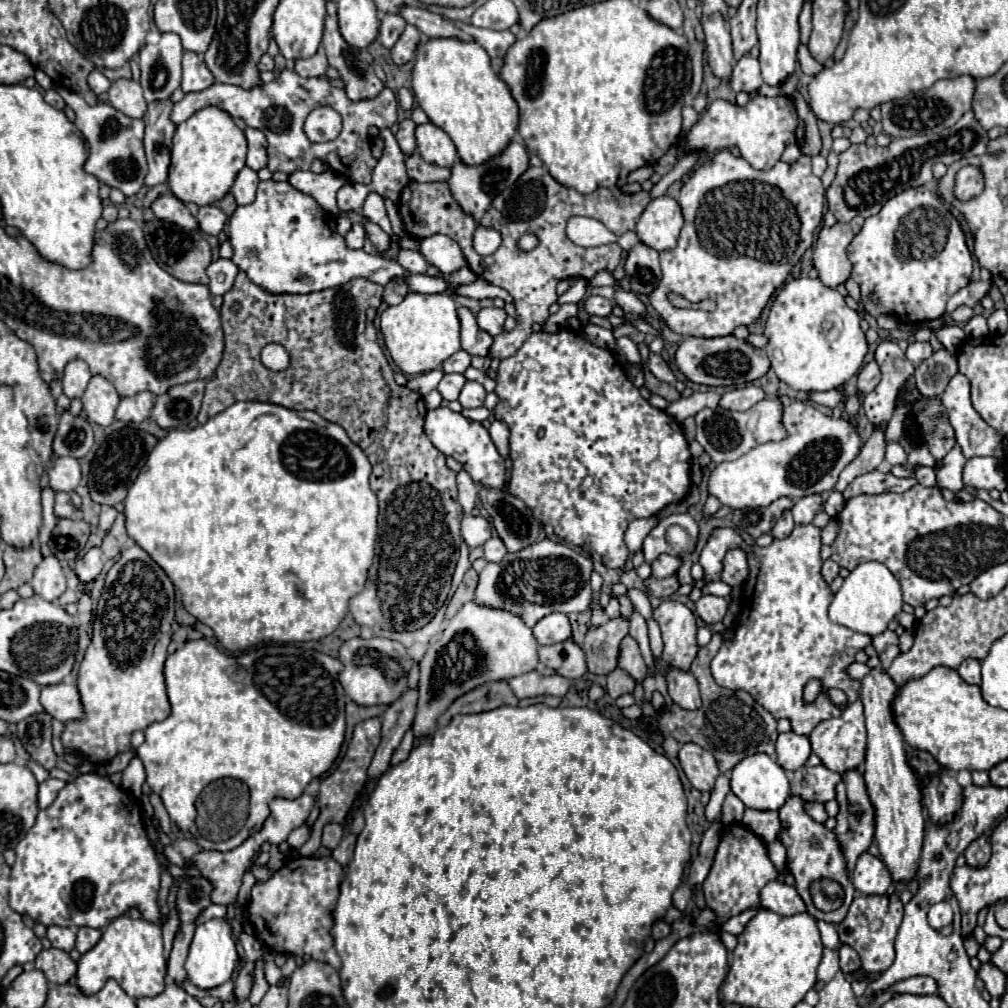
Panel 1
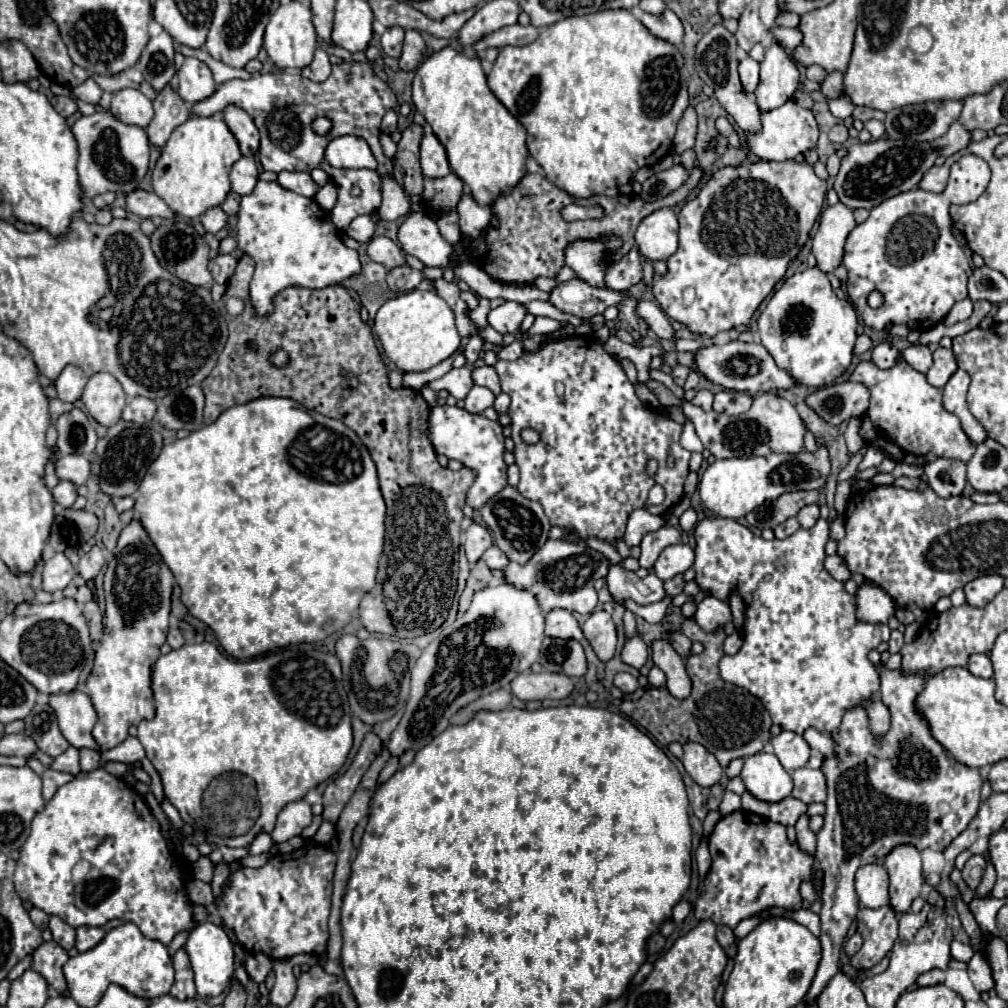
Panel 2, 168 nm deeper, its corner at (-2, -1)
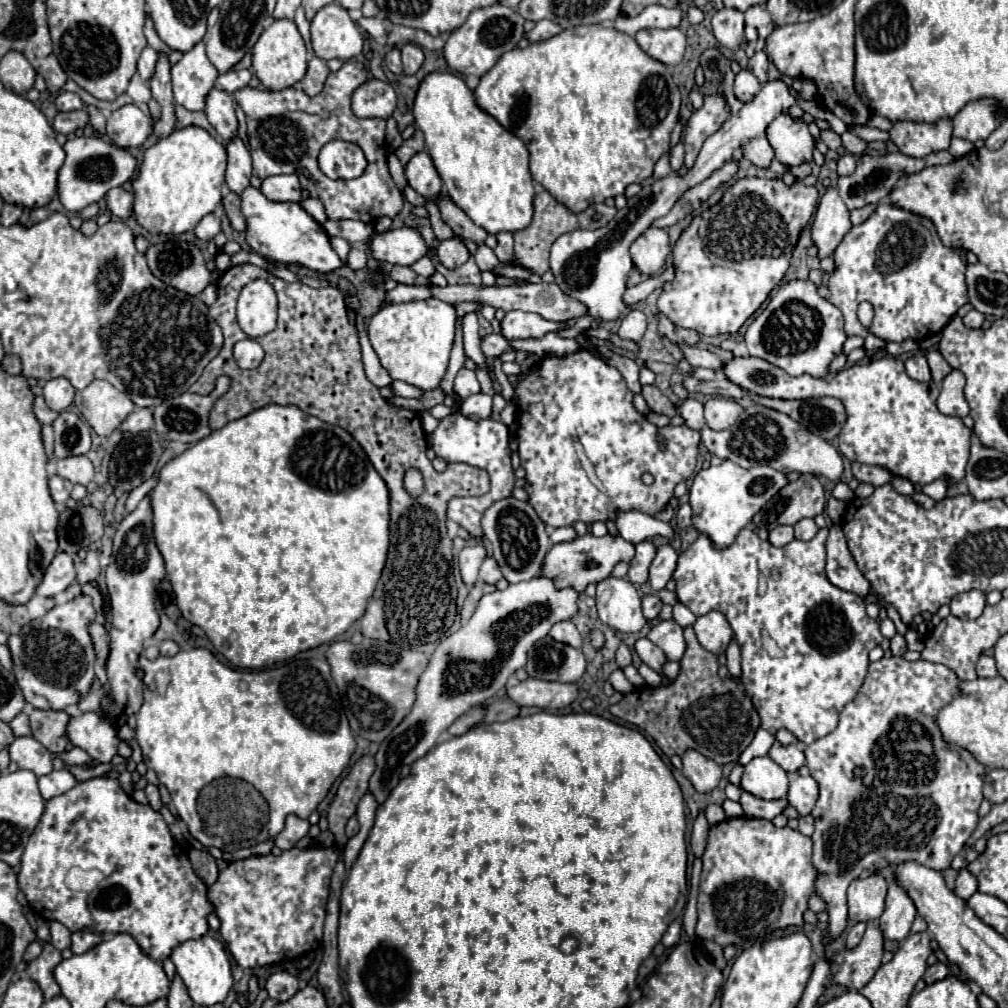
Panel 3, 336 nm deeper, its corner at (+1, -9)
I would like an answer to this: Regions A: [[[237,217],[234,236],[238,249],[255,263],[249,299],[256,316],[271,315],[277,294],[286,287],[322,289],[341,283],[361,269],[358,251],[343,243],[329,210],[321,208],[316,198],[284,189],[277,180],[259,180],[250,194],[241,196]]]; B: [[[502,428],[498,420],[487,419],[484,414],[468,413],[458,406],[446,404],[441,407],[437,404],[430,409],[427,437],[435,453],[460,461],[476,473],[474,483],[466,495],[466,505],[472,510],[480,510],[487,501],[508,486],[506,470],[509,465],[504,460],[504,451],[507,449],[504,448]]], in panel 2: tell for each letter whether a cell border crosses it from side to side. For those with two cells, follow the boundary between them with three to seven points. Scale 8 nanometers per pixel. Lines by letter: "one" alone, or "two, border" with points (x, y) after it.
A: one
B: one

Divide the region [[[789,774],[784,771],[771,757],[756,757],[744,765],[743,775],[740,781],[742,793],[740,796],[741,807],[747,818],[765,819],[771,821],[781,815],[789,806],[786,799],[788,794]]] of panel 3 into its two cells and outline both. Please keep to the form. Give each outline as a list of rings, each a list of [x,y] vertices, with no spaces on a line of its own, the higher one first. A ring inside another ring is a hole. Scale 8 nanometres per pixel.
[[[756,757],[744,765],[740,787],[766,801],[784,799],[788,794],[789,777],[771,757]]]
[[[742,790],[740,803],[745,817],[765,819],[767,821],[771,821],[774,817],[781,815],[786,807],[789,806],[786,798],[766,801],[766,799],[759,799],[759,797],[755,797],[745,790]]]

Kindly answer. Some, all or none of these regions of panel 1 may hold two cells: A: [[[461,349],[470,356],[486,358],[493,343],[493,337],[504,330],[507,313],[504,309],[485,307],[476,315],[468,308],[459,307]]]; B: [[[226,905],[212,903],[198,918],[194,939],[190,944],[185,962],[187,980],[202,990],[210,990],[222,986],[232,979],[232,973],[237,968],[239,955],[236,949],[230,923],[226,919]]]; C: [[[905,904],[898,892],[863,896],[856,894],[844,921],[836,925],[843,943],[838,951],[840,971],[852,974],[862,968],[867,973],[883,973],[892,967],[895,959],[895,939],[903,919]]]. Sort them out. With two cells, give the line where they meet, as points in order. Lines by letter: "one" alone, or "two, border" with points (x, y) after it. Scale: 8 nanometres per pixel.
A: two, border (475, 315), (476, 323), (492, 337)
B: two, border (225, 917), (212, 917), (197, 924)
C: two, border (843, 944), (849, 945), (855, 951), (861, 967)

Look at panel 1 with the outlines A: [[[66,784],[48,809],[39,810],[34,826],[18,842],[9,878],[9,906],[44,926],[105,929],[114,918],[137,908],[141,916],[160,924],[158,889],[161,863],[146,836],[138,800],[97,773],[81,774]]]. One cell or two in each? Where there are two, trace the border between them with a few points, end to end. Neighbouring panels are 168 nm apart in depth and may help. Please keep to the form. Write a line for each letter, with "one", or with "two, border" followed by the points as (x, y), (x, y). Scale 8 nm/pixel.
A: one

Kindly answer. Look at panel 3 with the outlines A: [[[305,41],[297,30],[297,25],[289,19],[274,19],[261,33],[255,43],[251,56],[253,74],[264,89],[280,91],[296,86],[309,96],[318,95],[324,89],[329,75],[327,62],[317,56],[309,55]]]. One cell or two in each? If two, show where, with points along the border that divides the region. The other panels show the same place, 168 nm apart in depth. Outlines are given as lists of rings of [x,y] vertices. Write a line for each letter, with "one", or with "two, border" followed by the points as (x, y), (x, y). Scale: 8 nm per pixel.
A: two, border (309, 55), (304, 75), (296, 85)

